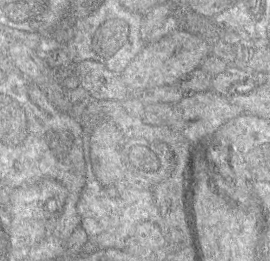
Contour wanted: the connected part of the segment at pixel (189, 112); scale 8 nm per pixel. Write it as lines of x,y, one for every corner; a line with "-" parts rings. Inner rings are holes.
209,89
186,94
173,104
165,124
180,133
191,145
195,145
204,137
212,136
223,124
242,113
242,109
230,103
227,97

